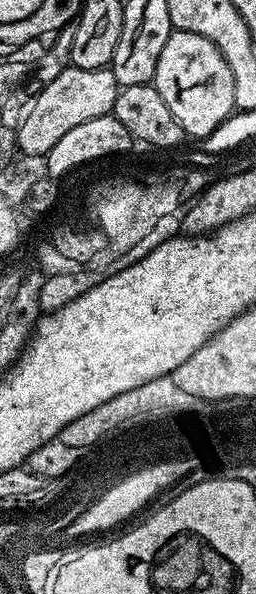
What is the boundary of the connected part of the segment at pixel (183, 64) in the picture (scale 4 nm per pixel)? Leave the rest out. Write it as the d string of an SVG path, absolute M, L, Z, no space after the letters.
M171 31L160 62L156 62L152 83L187 137L209 136L235 111L232 70L228 70L228 62L224 62L224 54L220 54L218 47L200 34Z

